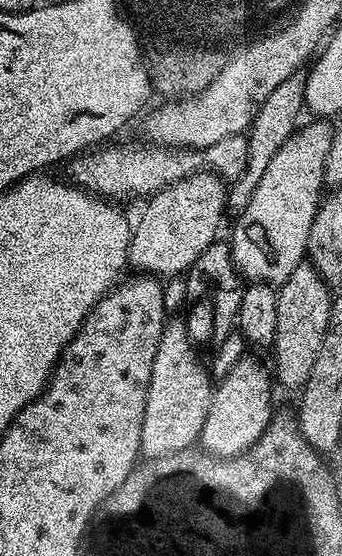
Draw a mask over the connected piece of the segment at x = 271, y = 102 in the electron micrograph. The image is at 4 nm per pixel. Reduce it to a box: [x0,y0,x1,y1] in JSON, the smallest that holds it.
[226,73,306,213]

